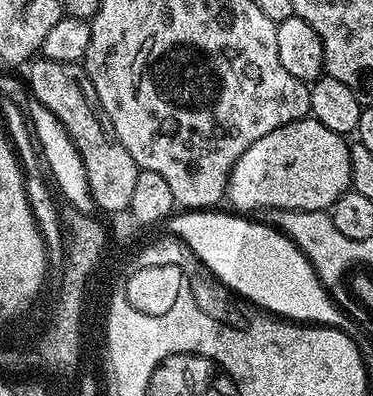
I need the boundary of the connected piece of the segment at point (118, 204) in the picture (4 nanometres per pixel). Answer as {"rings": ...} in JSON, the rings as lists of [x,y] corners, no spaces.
{"rings":[[[38,57],[29,64],[28,70],[29,94],[56,115],[56,120],[67,130],[76,152],[80,153],[95,208],[99,212],[125,212],[132,201],[140,168],[136,161],[132,161],[132,153],[124,149],[120,137],[116,137],[116,129],[112,129],[112,121],[108,121],[108,113],[104,113],[104,105],[100,105],[96,85],[92,85],[92,77],[88,77],[85,66]]]}

